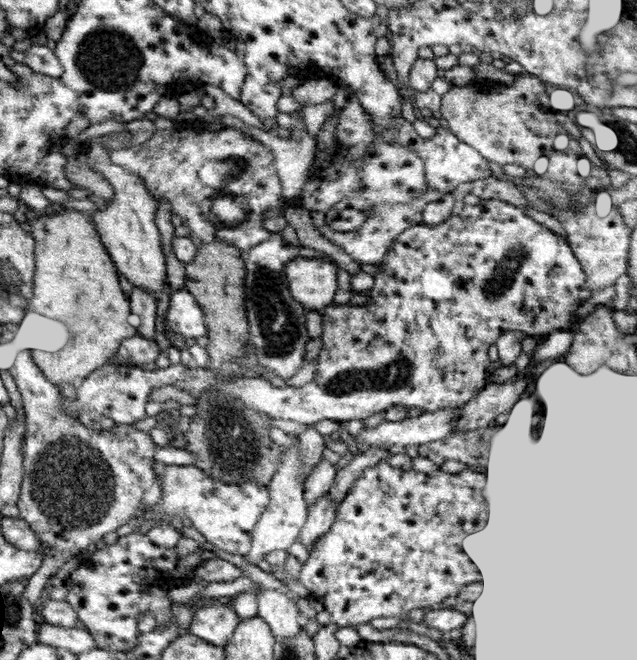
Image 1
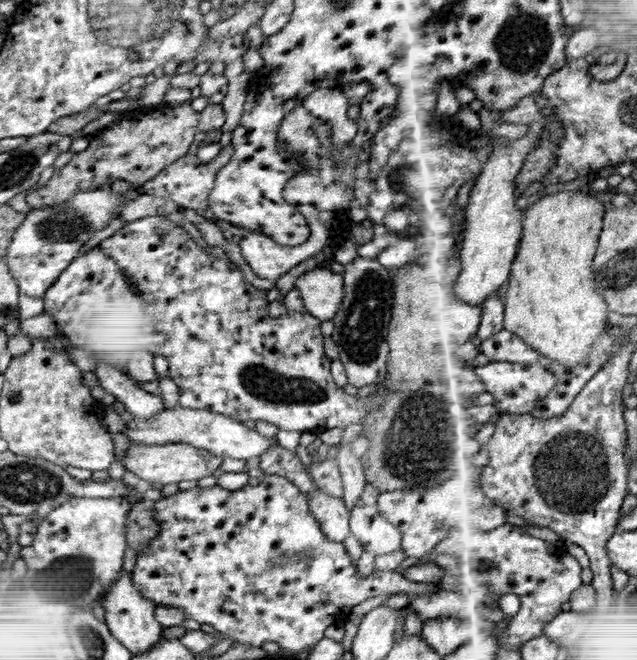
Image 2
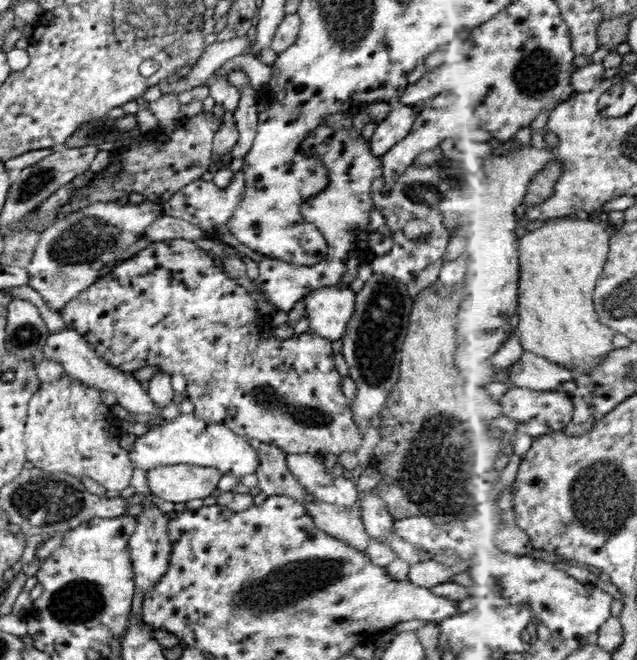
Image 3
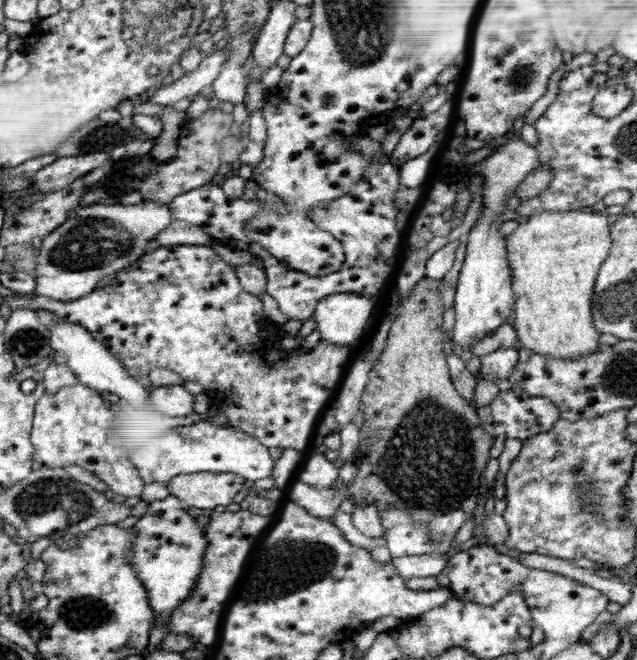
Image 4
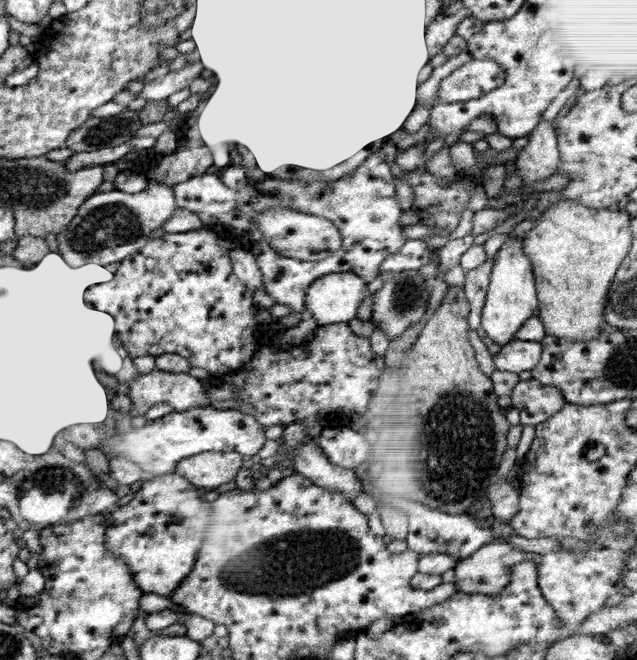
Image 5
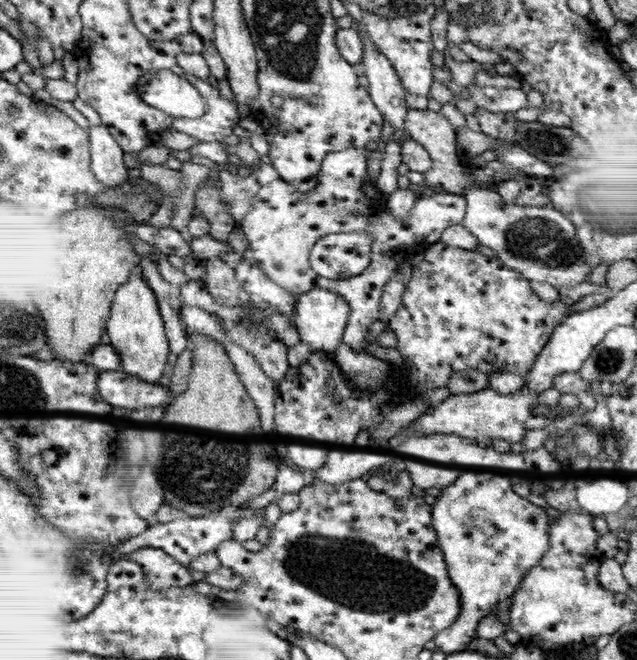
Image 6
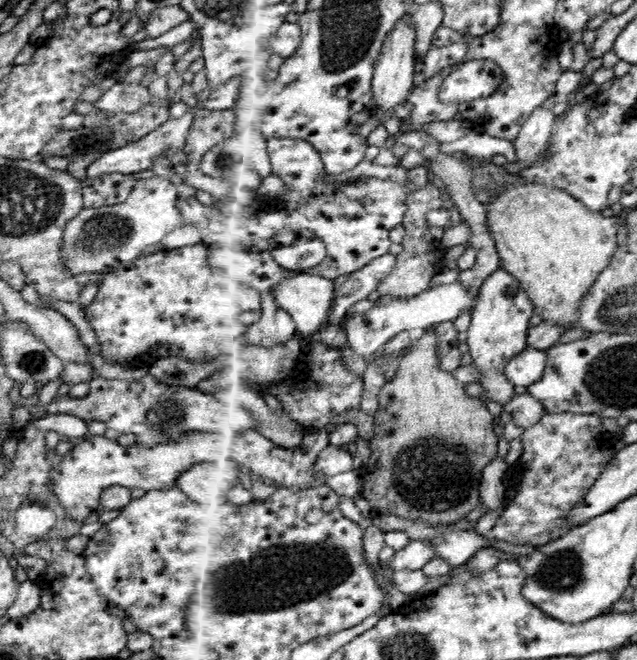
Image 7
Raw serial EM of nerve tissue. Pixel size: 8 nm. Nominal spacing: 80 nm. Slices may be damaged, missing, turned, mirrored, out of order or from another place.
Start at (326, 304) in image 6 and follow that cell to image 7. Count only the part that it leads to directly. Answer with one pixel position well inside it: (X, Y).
(309, 299)

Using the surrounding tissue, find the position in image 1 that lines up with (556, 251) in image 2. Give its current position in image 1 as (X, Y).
(75, 258)

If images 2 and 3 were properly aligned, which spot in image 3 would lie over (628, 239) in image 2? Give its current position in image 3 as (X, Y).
(632, 269)

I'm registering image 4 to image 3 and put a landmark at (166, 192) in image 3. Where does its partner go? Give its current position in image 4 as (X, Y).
(171, 195)

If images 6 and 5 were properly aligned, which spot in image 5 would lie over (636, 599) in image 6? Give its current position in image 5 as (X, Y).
(6, 604)

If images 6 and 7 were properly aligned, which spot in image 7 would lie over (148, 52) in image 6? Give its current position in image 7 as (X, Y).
(489, 43)

